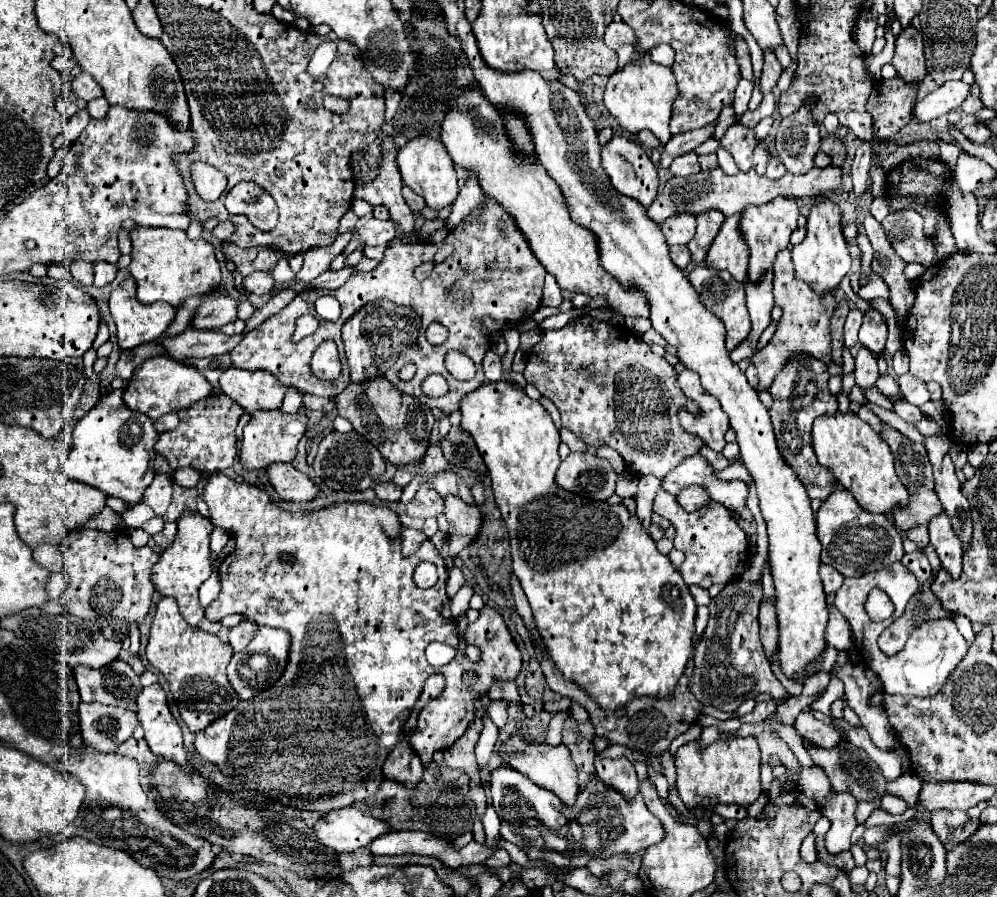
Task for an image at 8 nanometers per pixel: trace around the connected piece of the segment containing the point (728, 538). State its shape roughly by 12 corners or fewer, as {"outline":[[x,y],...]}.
{"outline":[[660,489],[678,572],[710,588],[742,576],[748,540],[722,504],[688,513]]}

